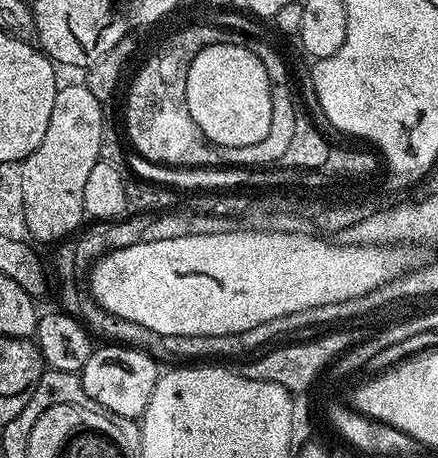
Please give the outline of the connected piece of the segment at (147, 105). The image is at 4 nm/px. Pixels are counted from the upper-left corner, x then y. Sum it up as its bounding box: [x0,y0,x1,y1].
[124,49,219,168]

